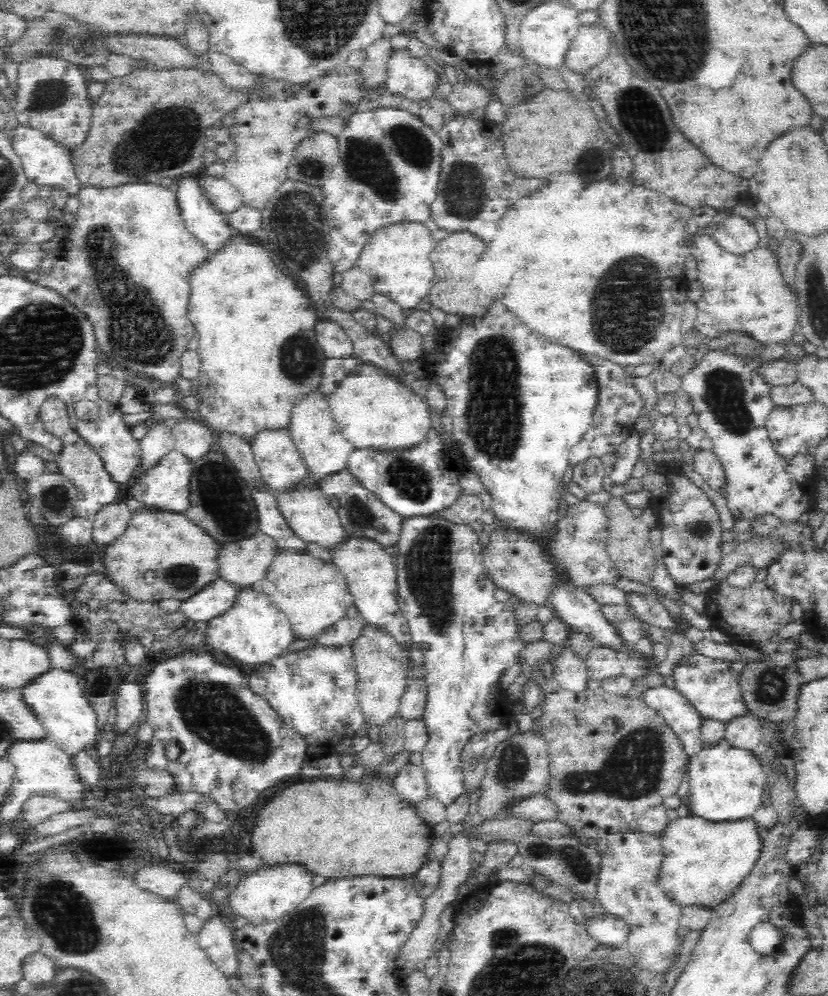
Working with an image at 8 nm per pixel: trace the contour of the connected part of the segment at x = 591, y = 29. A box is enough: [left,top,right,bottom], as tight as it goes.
[565,25,612,74]

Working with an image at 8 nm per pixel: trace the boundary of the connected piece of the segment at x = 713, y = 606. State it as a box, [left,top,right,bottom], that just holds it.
[705,580,792,644]

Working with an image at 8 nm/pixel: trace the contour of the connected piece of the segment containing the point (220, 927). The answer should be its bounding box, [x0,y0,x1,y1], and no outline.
[198,913,240,979]

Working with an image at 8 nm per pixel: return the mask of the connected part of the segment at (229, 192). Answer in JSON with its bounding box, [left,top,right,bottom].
[197,176,242,214]

